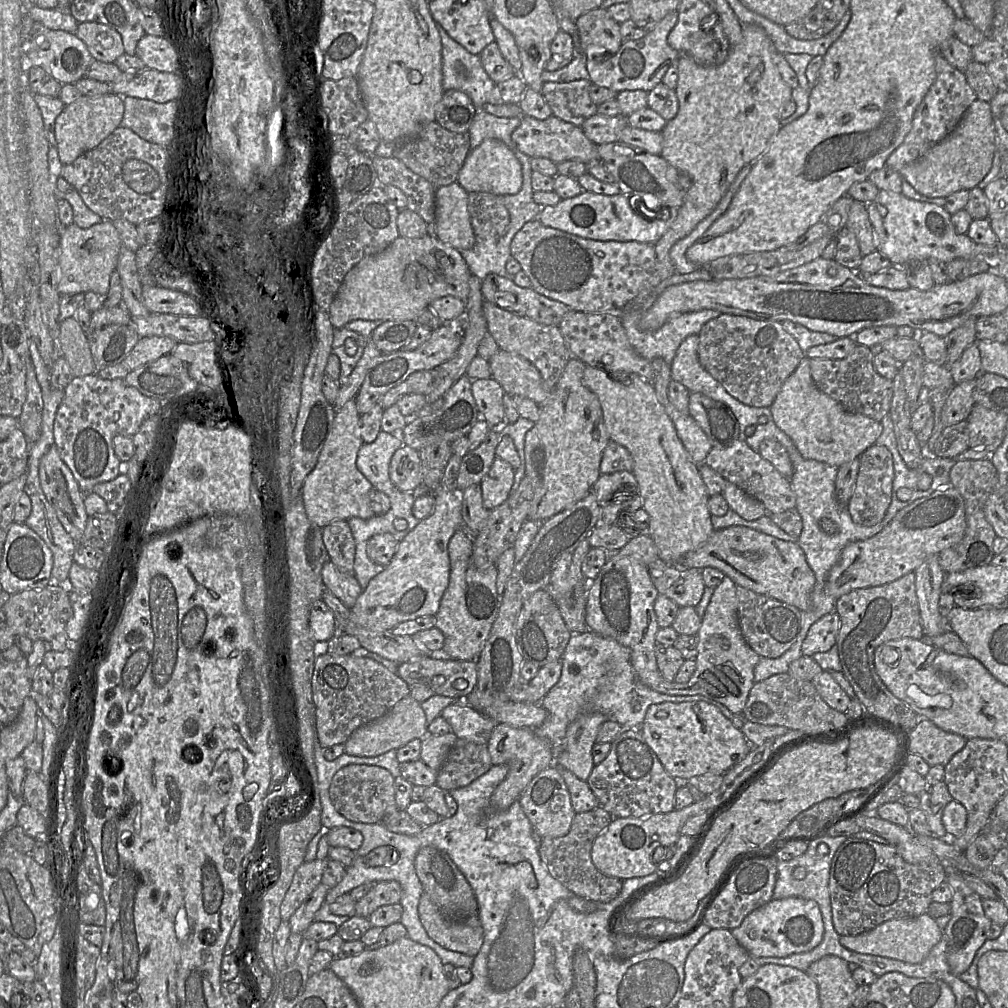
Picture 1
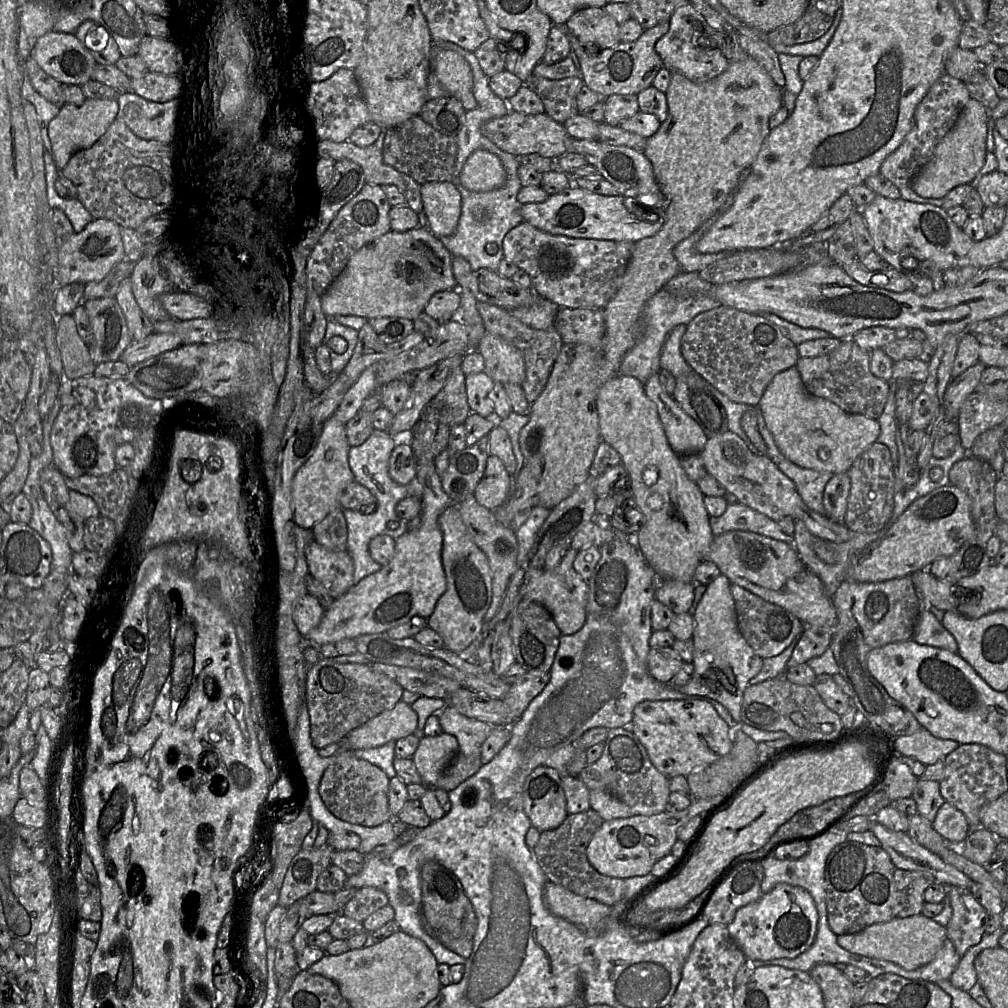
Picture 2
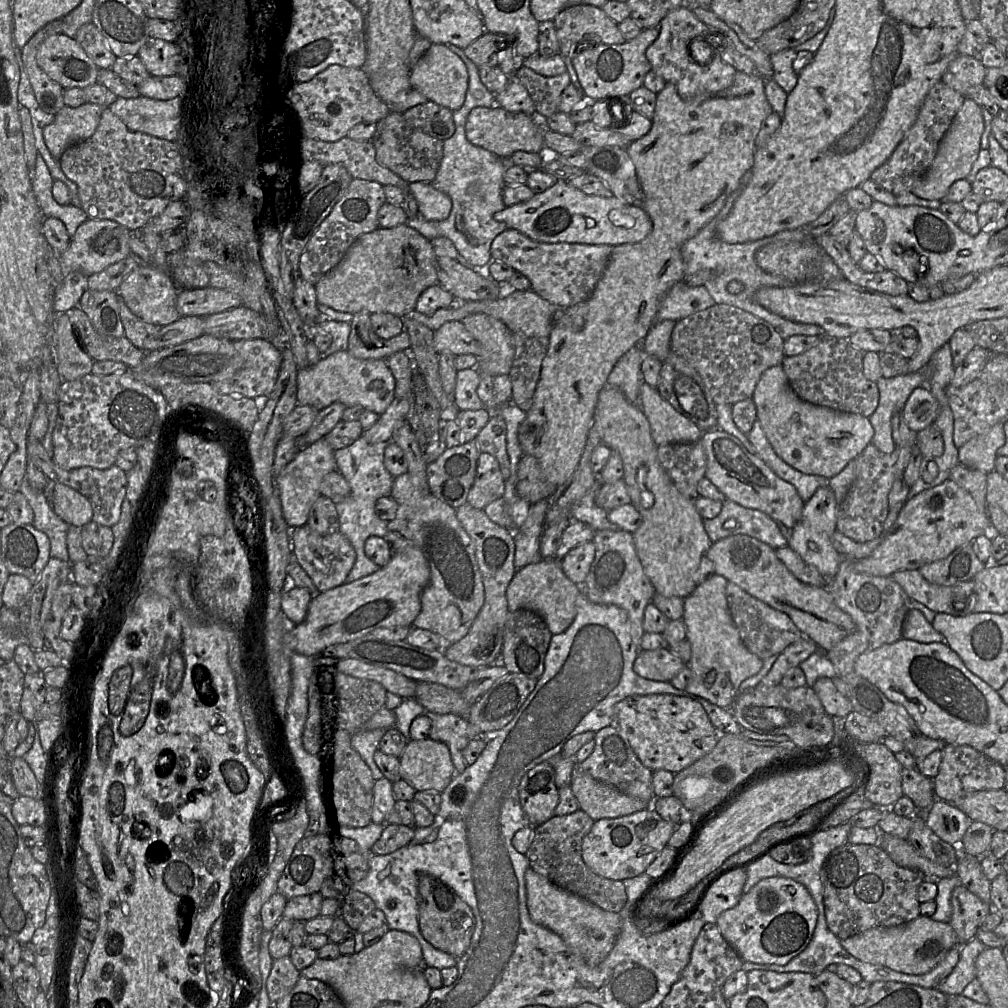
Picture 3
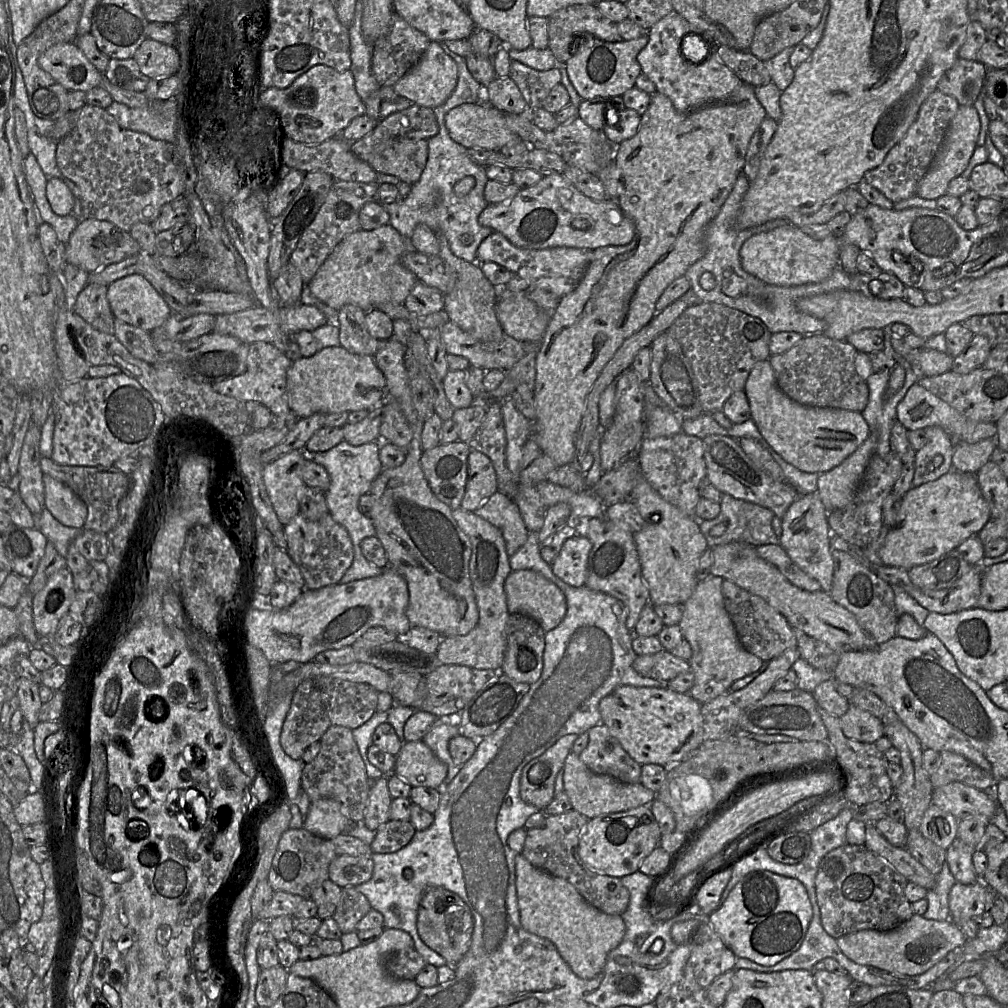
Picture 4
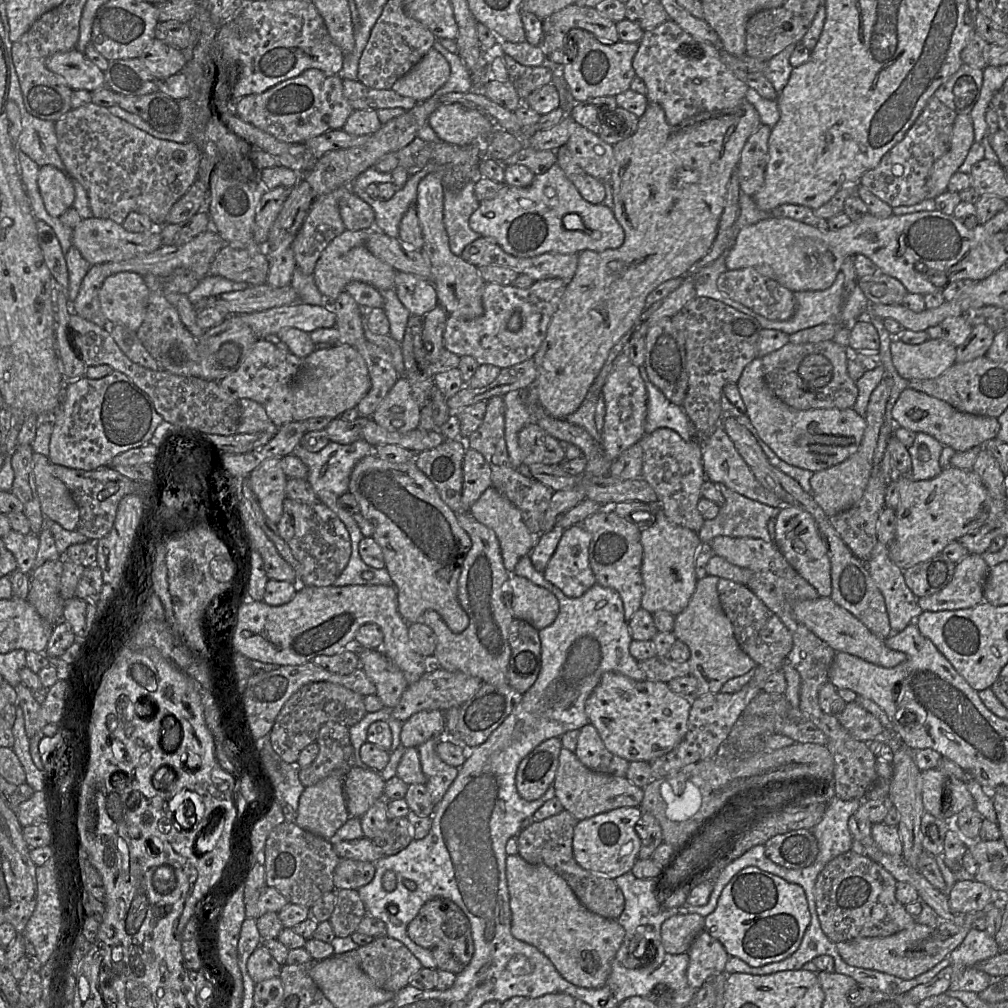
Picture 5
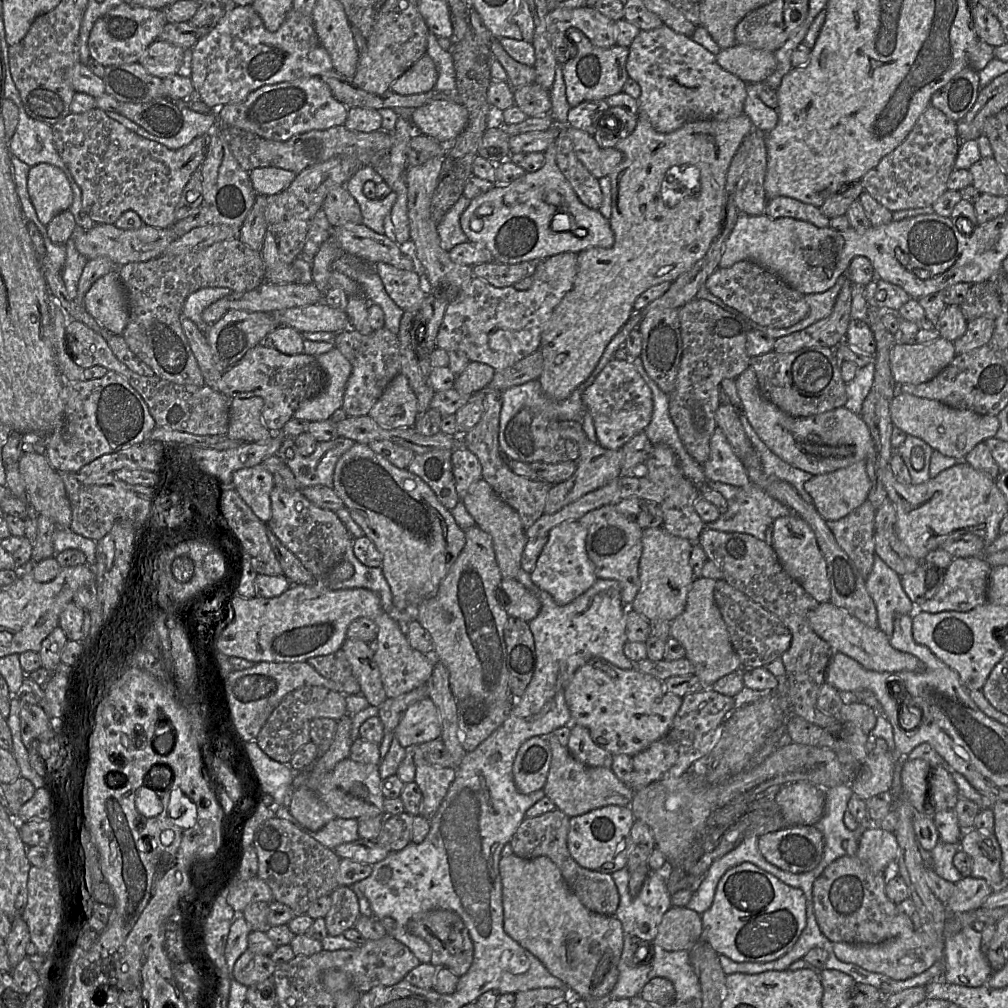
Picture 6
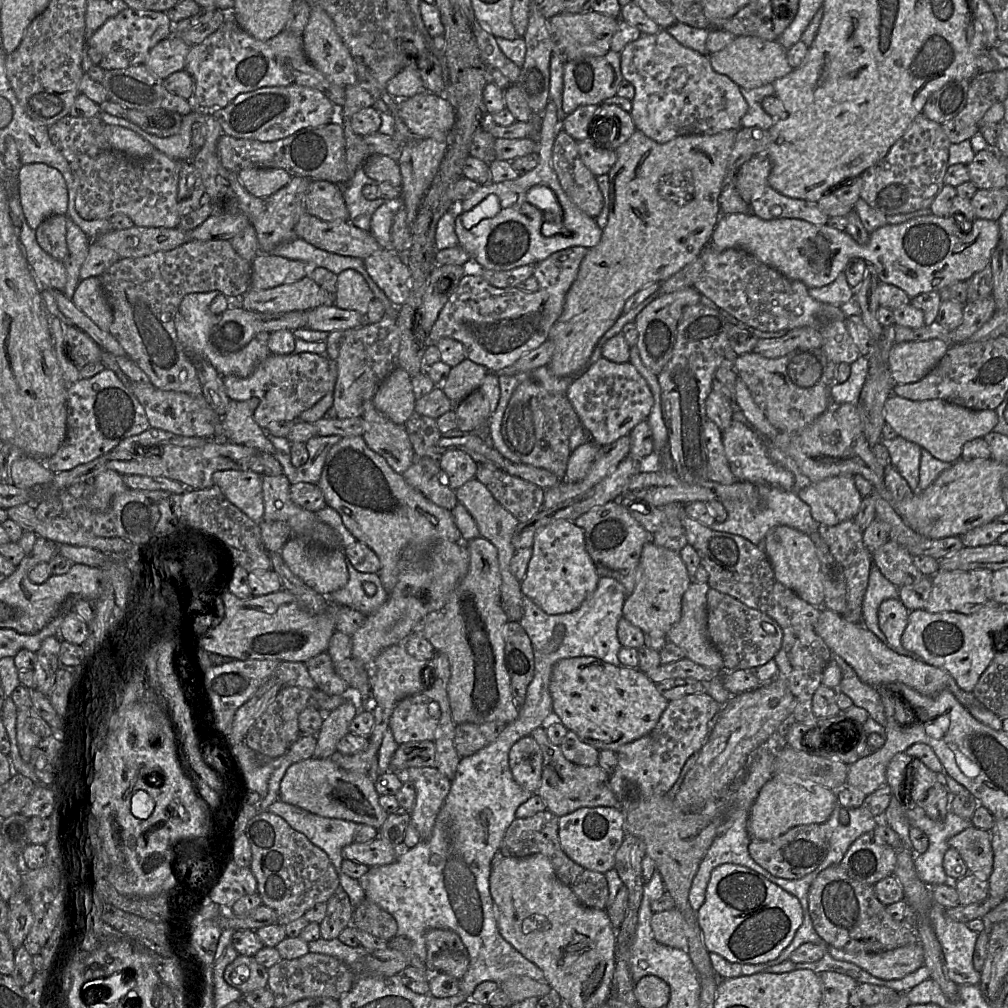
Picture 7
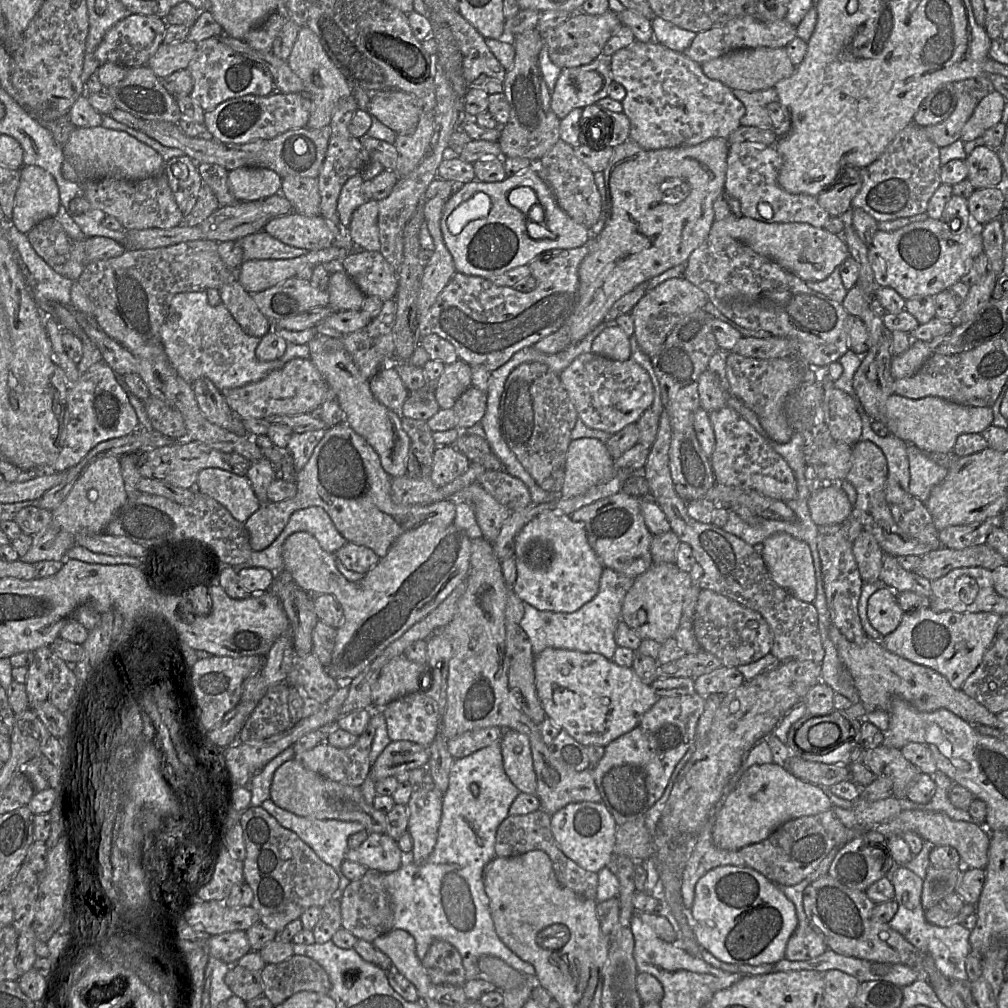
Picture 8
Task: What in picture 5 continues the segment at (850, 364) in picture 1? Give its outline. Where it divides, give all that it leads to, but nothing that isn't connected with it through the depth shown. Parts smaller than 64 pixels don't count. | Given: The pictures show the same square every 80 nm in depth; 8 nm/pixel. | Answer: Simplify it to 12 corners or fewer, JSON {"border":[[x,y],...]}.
{"border":[[833,340],[761,357],[798,410],[853,408],[850,349]]}

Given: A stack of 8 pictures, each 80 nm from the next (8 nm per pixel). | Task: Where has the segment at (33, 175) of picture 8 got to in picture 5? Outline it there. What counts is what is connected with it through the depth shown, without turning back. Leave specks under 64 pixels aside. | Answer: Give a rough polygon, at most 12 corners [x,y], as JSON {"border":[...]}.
{"border":[[40,167],[37,182],[50,216],[72,207],[72,183],[58,169]]}

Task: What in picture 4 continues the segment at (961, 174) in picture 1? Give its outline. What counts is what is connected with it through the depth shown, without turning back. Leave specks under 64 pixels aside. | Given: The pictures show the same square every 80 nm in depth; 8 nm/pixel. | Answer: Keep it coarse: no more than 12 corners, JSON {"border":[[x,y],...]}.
{"border":[[959,106],[915,195],[937,200],[968,166],[980,119]]}

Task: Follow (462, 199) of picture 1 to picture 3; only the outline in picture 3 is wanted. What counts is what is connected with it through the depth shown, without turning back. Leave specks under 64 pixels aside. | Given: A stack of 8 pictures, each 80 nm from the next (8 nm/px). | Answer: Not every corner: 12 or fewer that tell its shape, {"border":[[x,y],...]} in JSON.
{"border":[[410,183],[427,221],[450,215],[451,198],[432,183]]}

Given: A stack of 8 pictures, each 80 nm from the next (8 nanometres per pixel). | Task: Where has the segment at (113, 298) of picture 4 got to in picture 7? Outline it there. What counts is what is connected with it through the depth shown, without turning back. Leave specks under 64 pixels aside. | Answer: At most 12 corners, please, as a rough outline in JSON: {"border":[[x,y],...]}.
{"border":[[99,277],[80,280],[72,301],[109,332],[113,313]]}

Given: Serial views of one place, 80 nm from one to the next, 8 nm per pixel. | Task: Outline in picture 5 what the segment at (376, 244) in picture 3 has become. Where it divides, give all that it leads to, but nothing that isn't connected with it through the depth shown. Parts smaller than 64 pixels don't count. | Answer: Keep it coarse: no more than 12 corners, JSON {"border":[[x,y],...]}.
{"border":[[375,226],[345,230],[323,250],[313,277],[333,301],[348,283],[394,289],[396,270],[366,241]]}

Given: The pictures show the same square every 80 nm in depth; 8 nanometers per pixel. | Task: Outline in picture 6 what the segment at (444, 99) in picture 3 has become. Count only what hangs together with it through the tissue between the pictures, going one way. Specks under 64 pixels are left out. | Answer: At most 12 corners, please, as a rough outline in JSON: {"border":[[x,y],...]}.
{"border":[[424,55],[391,85],[405,96],[432,90],[438,72]]}

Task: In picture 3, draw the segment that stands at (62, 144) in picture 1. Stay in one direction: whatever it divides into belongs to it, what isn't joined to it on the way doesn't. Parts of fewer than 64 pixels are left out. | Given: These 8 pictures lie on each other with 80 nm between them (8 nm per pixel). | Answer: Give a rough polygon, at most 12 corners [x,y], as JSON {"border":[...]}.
{"border":[[62,107],[43,132],[59,161],[89,139],[103,109]]}

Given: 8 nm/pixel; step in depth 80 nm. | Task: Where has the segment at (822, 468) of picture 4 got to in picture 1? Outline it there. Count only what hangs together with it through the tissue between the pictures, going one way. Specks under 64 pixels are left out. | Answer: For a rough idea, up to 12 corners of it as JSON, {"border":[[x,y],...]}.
{"border":[[806,356],[770,410],[805,459],[836,467],[881,422],[820,391]]}

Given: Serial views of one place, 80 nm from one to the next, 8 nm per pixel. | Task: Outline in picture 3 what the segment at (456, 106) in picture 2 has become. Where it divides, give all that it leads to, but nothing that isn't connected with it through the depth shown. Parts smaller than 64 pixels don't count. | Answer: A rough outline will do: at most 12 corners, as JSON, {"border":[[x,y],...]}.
{"border":[[433,101],[402,116],[442,141],[456,131],[453,111]]}

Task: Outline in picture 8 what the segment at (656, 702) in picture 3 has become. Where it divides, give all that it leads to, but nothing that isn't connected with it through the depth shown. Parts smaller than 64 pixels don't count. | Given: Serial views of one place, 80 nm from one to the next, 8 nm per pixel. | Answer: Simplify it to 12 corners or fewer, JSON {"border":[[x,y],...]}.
{"border":[[546,648],[537,697],[561,730],[607,746],[659,699],[631,667]]}

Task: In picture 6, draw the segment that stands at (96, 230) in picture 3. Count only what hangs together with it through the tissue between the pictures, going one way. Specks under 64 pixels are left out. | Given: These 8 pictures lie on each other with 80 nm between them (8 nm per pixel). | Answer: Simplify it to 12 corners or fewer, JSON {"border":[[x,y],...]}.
{"border":[[97,224],[75,239],[87,260],[115,266],[159,257],[178,238],[168,228]]}

